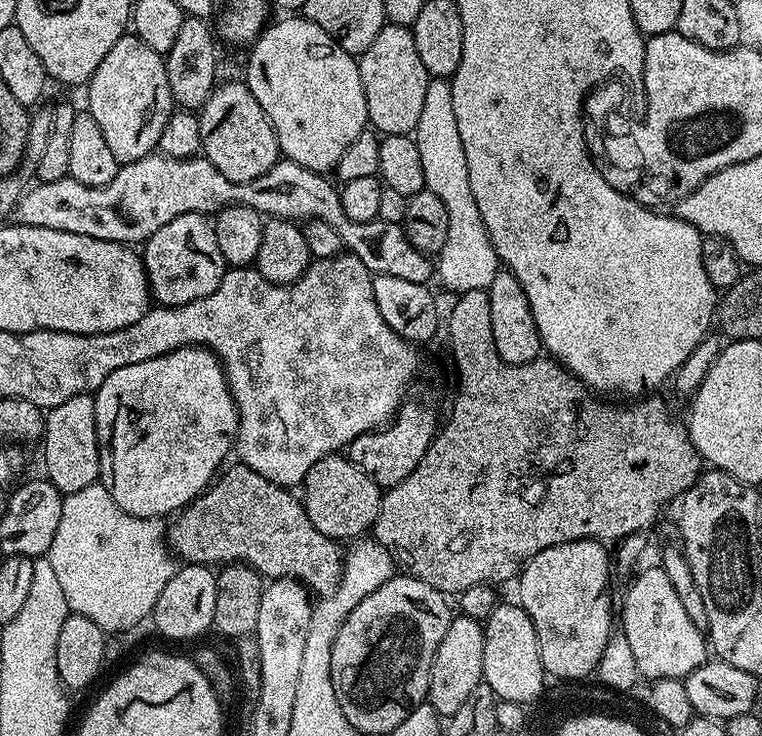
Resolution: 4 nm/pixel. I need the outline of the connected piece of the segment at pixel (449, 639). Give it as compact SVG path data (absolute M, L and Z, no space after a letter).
M463 614L453 615L450 626L446 630L442 643L438 646L438 654L434 654L427 703L441 718L453 716L474 686L481 684L484 678L484 626L481 621Z

